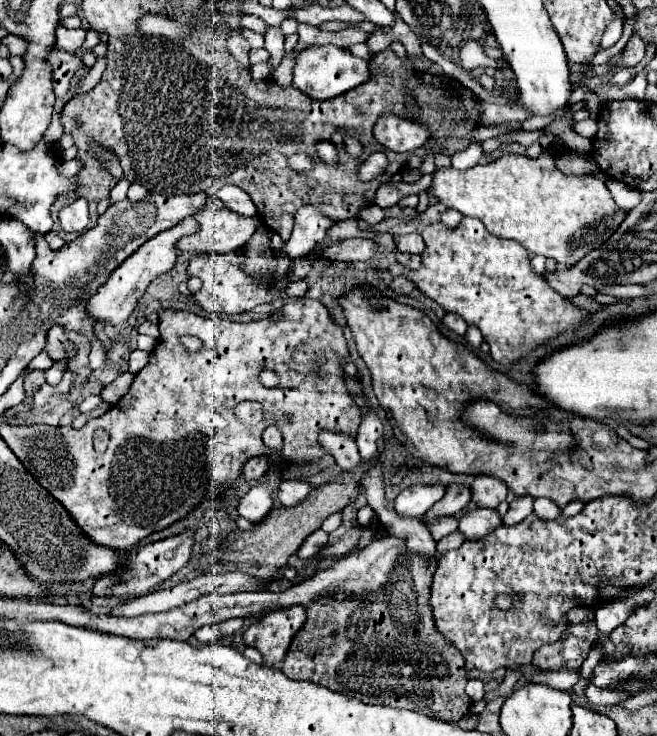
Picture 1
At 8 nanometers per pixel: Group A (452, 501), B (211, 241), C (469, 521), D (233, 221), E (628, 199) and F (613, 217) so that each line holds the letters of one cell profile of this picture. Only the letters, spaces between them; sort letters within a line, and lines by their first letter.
A
B D
C
E
F

